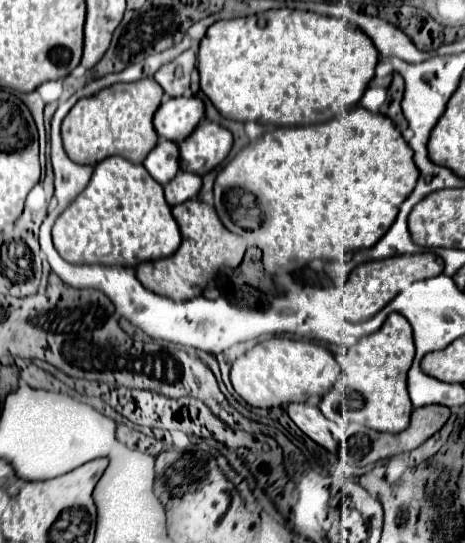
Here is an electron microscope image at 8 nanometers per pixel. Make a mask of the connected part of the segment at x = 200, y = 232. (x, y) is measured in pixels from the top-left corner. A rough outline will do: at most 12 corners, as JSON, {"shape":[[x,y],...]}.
{"shape":[[197,197],[175,205],[183,235],[171,257],[139,263],[137,279],[175,301],[201,295],[247,241]]}

